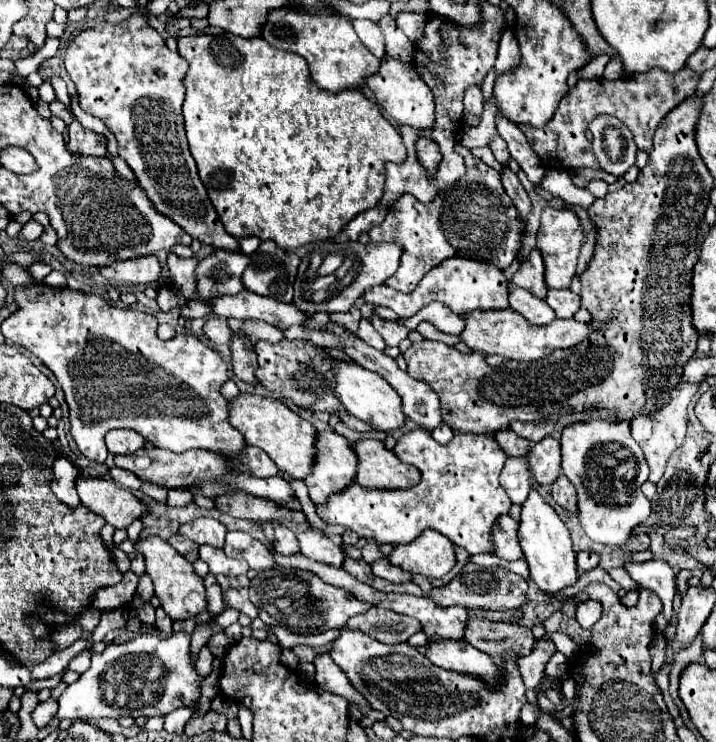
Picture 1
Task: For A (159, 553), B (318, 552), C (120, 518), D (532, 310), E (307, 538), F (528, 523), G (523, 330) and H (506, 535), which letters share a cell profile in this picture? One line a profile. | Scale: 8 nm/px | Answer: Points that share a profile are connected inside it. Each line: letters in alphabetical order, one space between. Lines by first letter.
A
B E
C
D
F
G
H

